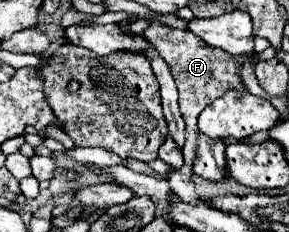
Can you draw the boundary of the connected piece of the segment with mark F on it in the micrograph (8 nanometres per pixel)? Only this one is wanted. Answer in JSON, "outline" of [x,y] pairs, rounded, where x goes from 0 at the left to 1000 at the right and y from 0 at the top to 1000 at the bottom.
{"outline":[[[526,99],[498,151],[533,177],[554,246],[574,254],[574,272],[588,272],[588,306],[602,323],[602,349],[616,366],[616,392],[623,392],[623,487],[644,522],[644,616],[637,616],[637,711],[616,728],[616,737],[595,737],[588,746],[588,806],[602,832],[616,832],[616,849],[657,884],[685,875],[692,849],[671,815],[671,780],[664,780],[664,703],[671,703],[671,677],[685,668],[685,539],[678,539],[678,513],[692,496],[692,478],[727,453],[740,427],[768,418],[782,392],[796,384],[837,384],[851,375],[837,358],[837,332],[830,332],[830,289],[865,263],[865,272],[886,272],[893,263],[893,228],[865,228],[865,237],[796,237],[782,228],[775,211],[754,211],[754,203],[734,203],[734,194],[713,194],[692,159],[678,159],[671,142],[657,134],[623,134],[623,125],[595,125],[595,116],[567,116],[567,108],[547,108],[547,99]]]}

